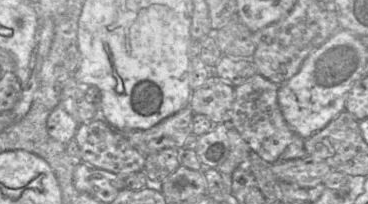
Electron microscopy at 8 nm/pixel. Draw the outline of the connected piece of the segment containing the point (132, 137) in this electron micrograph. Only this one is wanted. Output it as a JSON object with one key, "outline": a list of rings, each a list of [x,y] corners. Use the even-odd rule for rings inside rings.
{"outline":[[[190,105],[165,118],[147,130],[121,131],[123,136],[145,156],[166,148],[184,147],[187,137],[193,133]]]}

